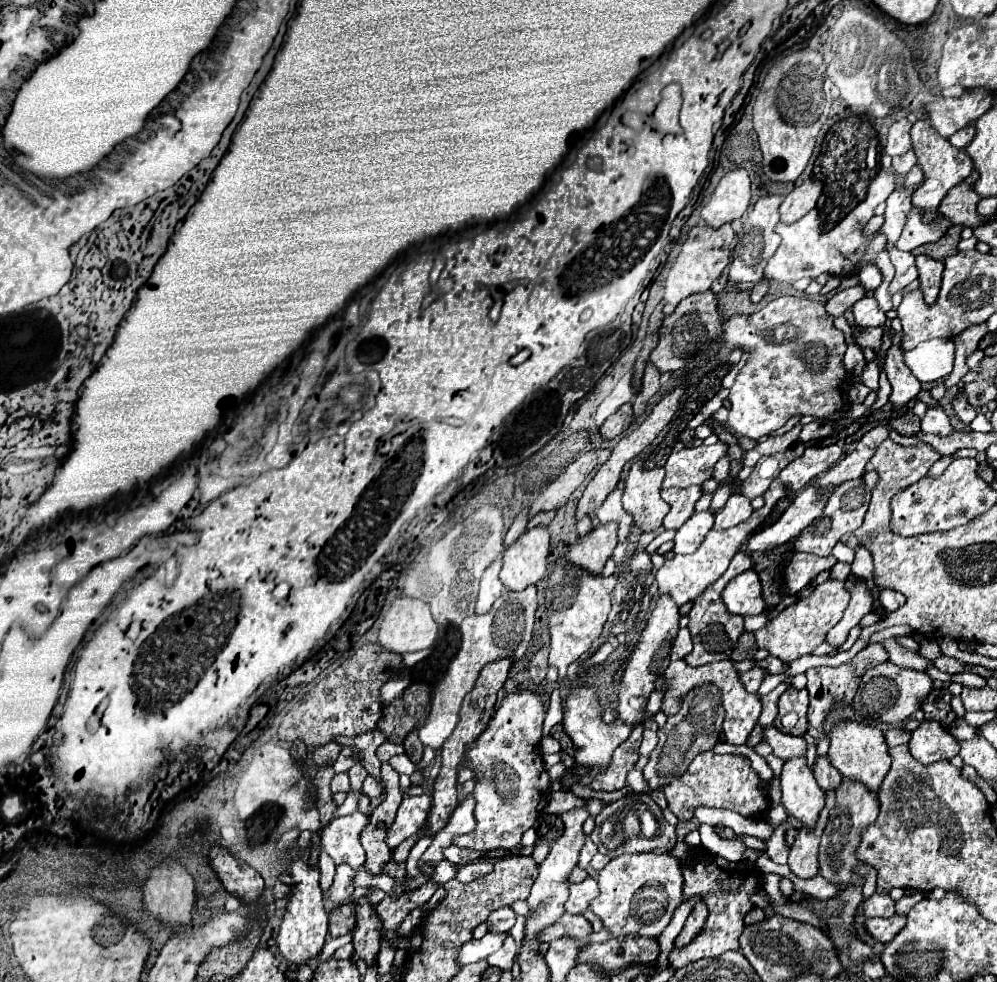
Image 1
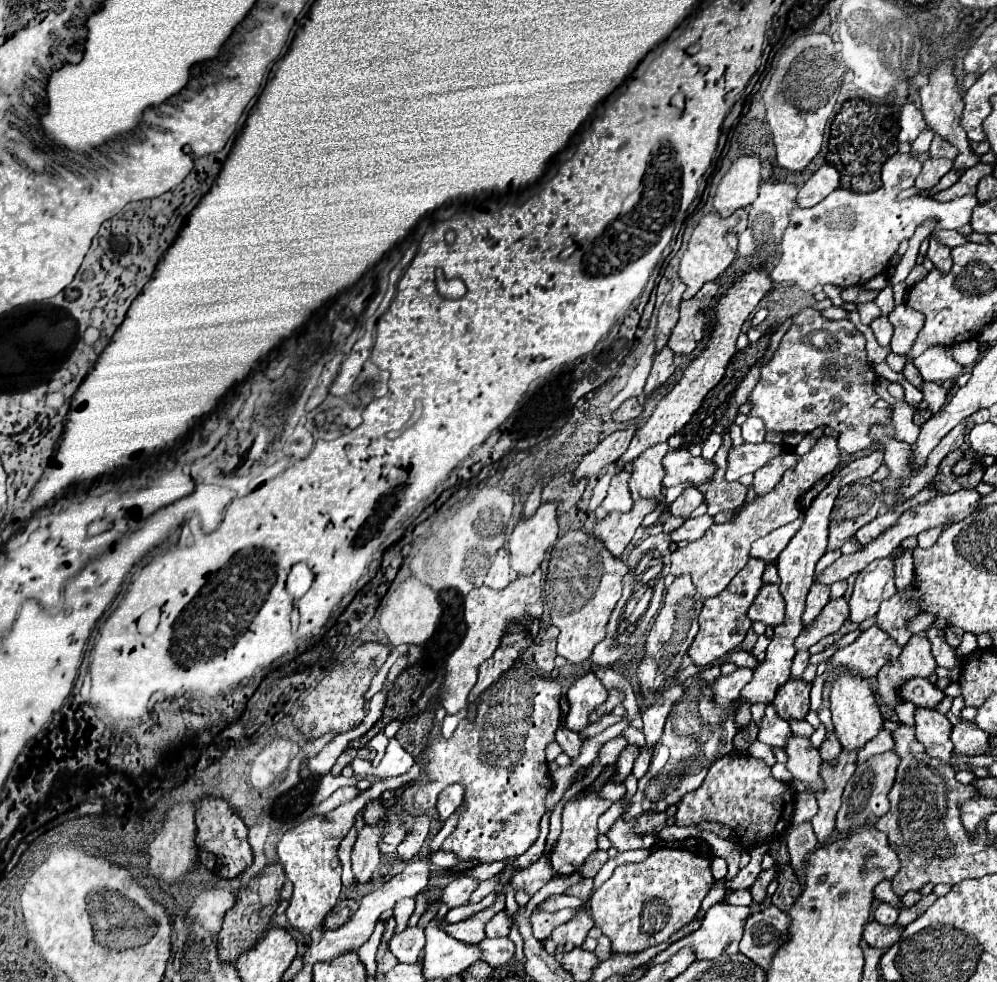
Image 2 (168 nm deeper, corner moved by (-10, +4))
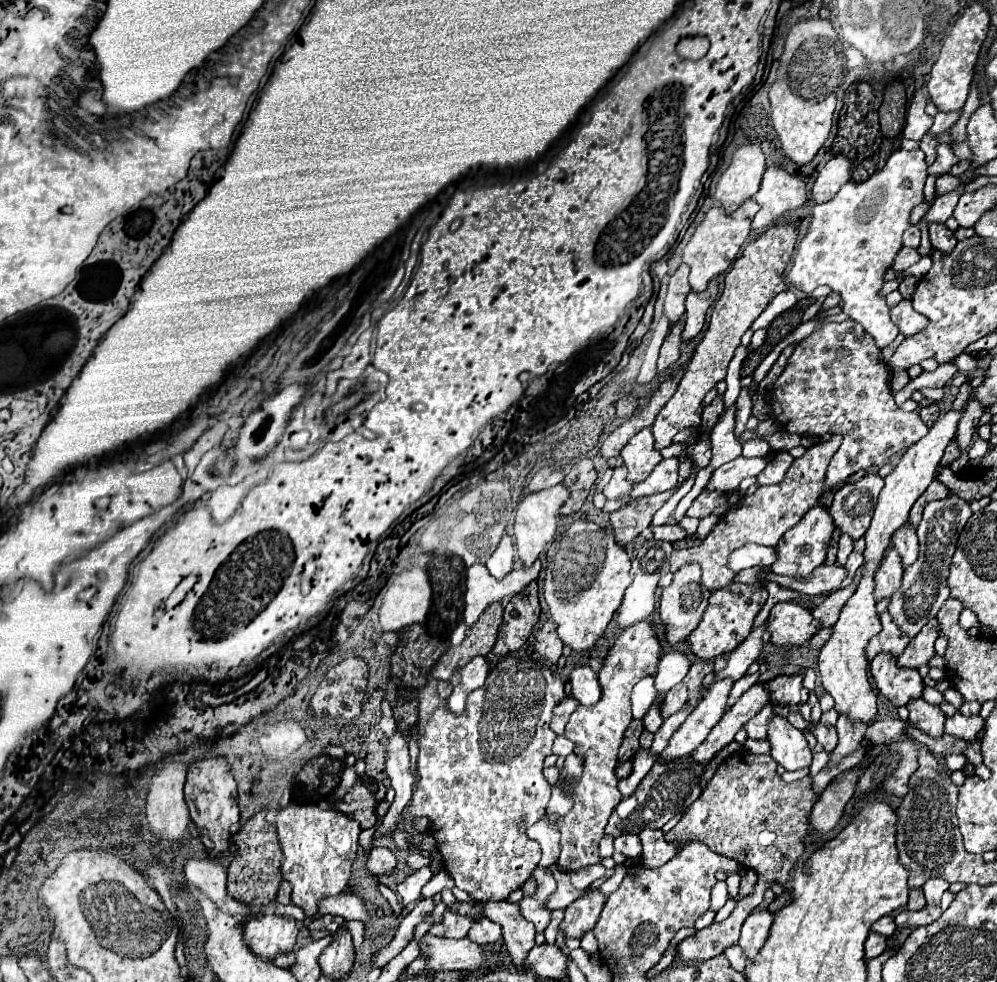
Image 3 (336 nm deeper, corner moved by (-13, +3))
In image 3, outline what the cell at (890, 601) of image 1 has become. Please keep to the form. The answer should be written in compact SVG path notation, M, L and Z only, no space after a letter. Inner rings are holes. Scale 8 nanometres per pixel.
M904 523L892 535L892 545L900 553L904 567L910 567L918 559L918 537L916 537L916 529L910 523Z

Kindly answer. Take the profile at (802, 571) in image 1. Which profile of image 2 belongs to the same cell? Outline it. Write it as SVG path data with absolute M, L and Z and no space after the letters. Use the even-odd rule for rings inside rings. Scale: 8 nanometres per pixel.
M833 550L833 552L825 552L823 558L817 562L817 568L815 568L815 576L819 576L829 564L833 564L837 558L841 556L841 550Z

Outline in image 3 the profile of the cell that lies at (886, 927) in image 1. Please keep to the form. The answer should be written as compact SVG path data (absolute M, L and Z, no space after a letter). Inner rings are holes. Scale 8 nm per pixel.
M870 933L866 939L866 945L864 945L864 951L866 951L866 955L864 955L866 961L882 955L886 951L886 937L878 937L876 933Z

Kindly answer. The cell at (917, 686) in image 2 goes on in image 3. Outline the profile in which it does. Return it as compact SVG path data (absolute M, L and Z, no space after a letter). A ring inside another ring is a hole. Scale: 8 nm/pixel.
M878 653L870 661L870 671L878 691L888 697L896 707L922 695L922 677L916 669L902 669L890 653Z

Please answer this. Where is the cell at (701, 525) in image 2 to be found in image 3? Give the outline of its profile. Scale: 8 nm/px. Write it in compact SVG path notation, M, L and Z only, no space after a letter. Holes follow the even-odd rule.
M662 525L662 527L652 527L652 533L654 533L654 539L658 541L678 541L678 539L684 539L684 531L680 525Z

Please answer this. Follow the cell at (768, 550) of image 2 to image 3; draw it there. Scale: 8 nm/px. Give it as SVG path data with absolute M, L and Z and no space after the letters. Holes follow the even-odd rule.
M750 543L730 553L728 559L728 567L734 569L734 573L750 567L770 567L770 561L774 561L774 549Z

